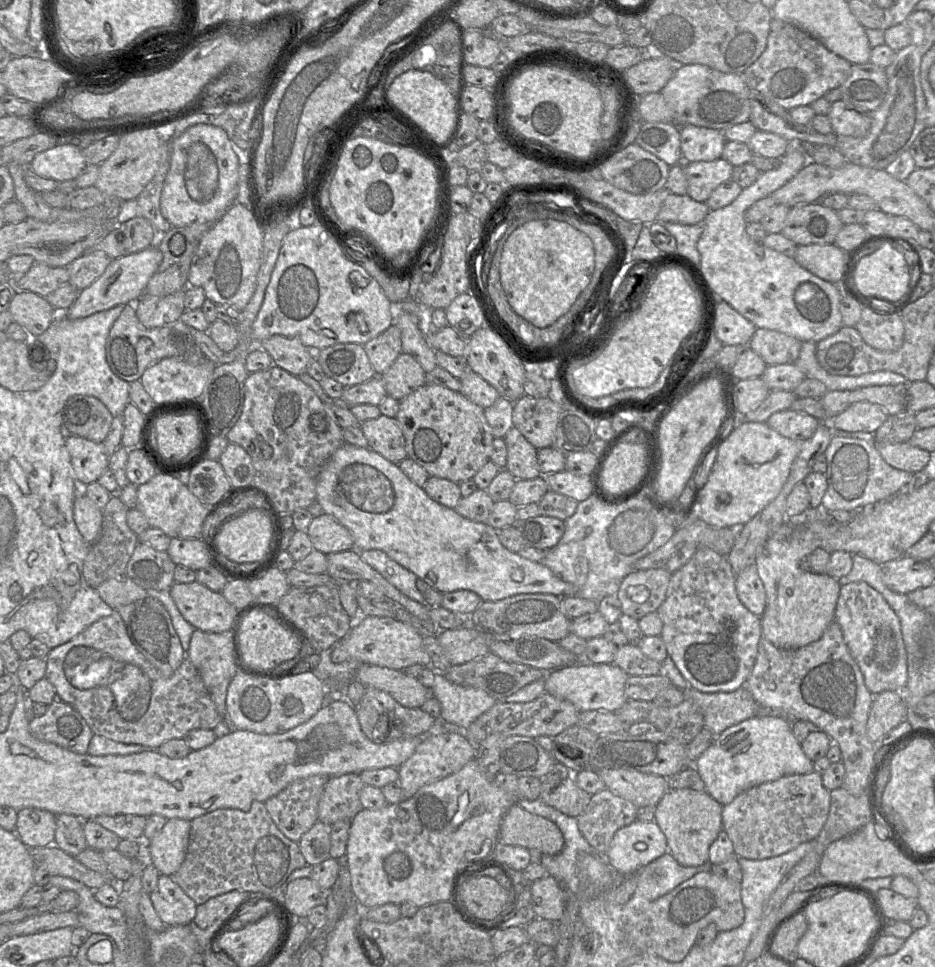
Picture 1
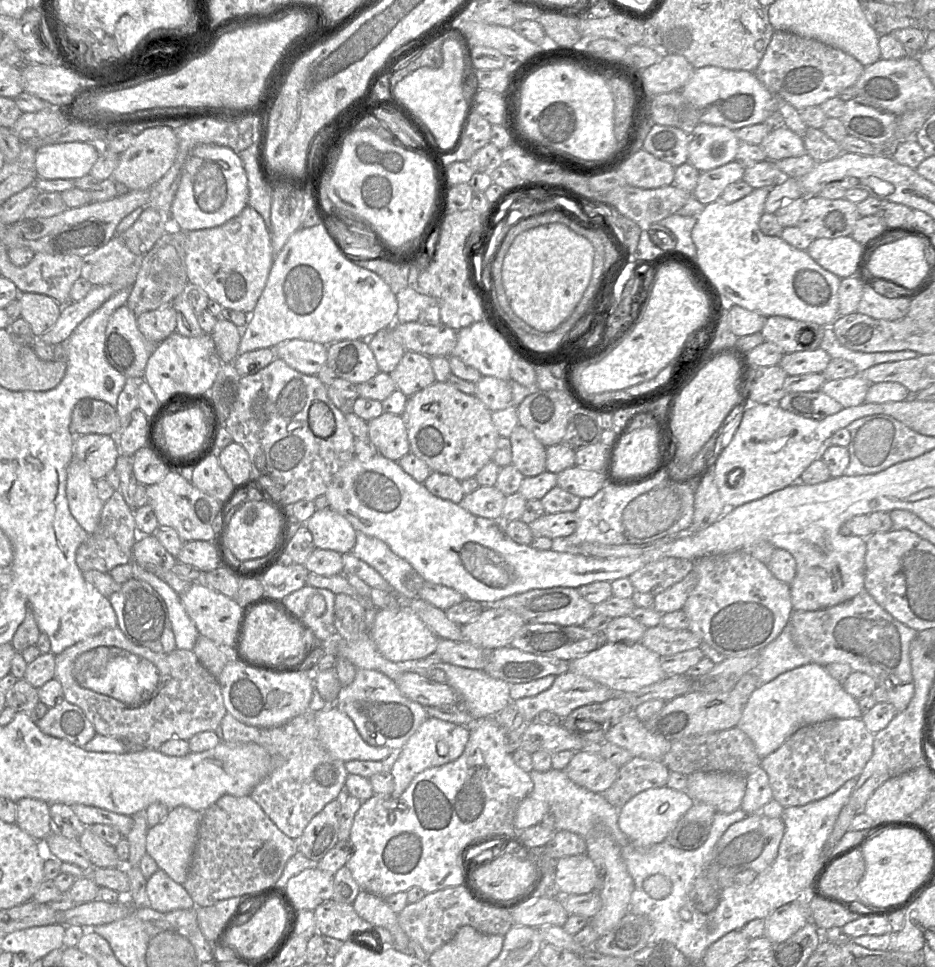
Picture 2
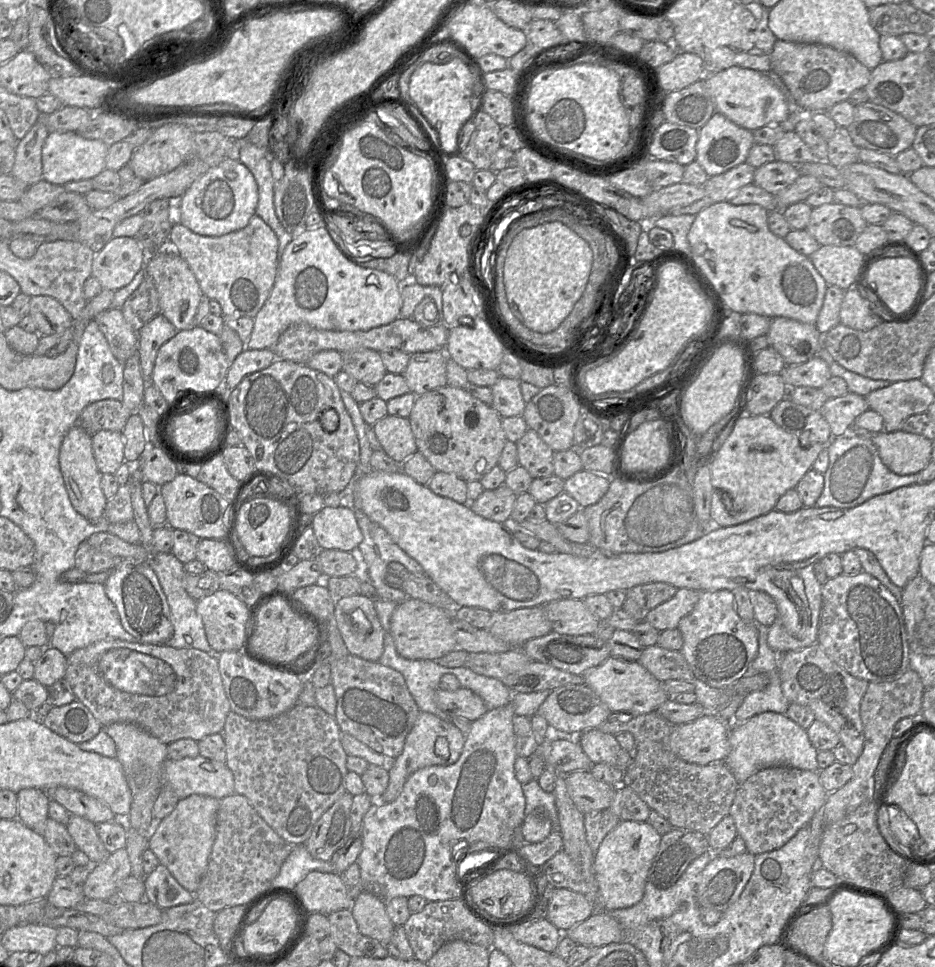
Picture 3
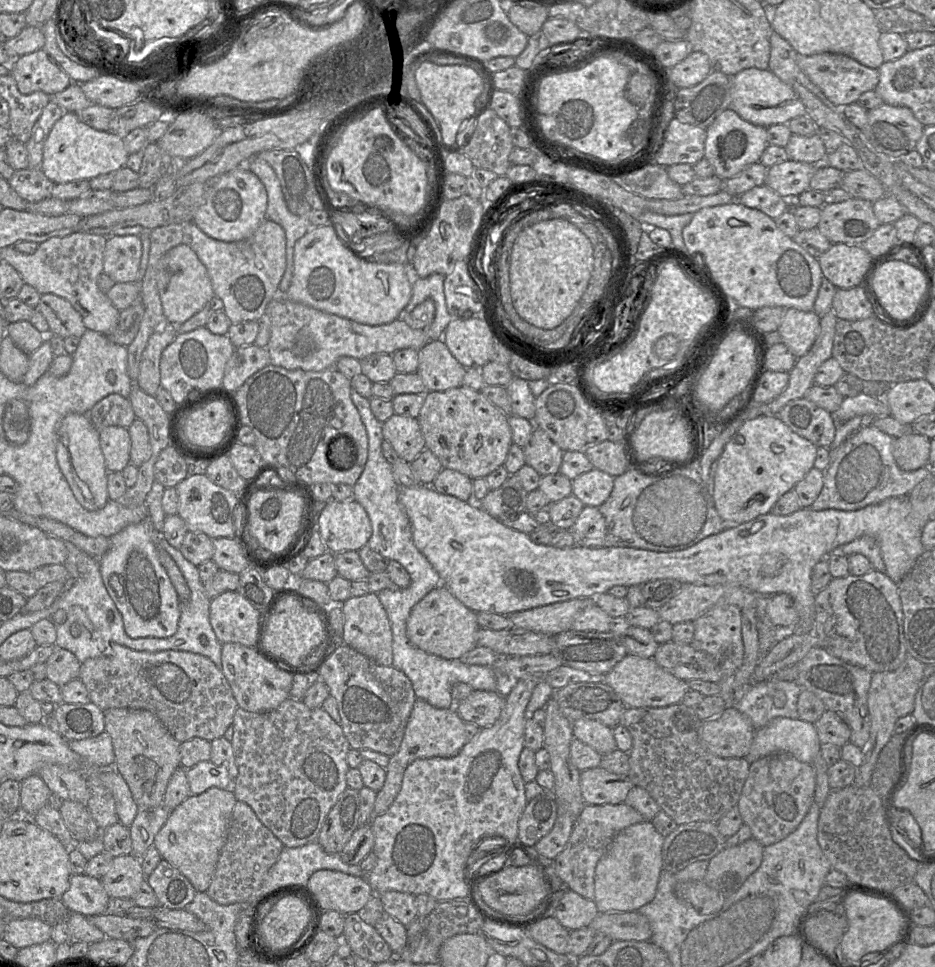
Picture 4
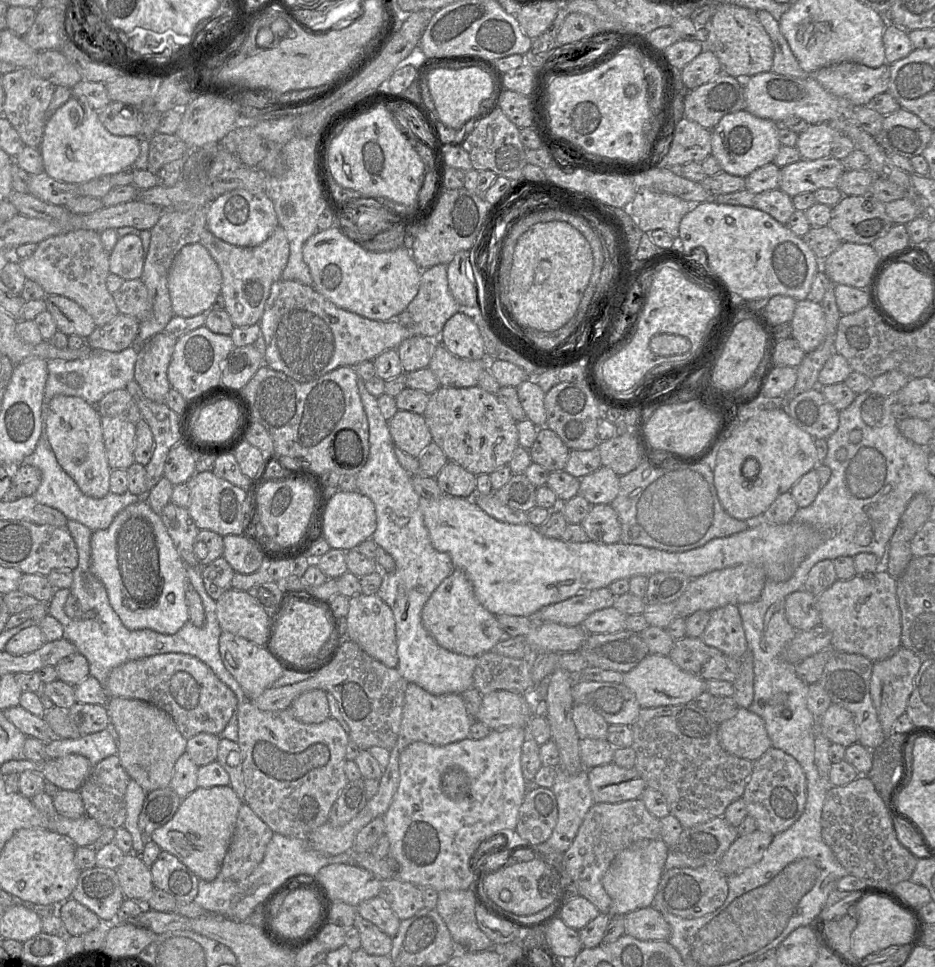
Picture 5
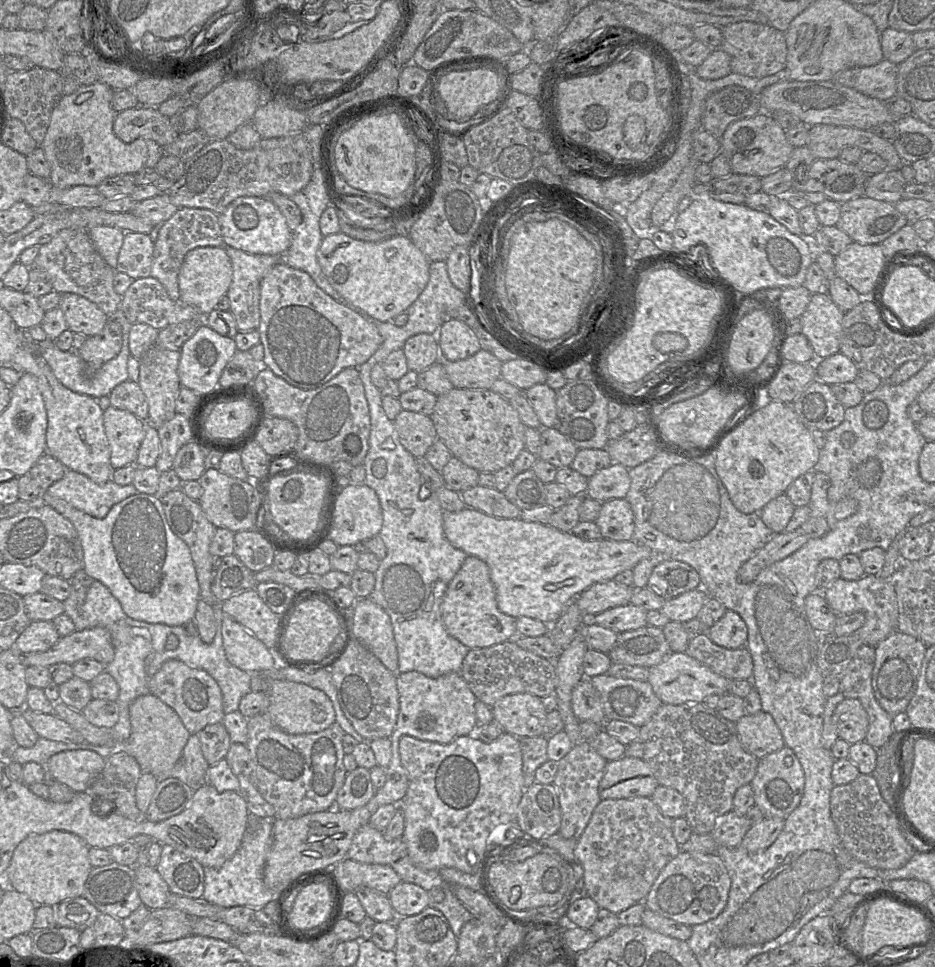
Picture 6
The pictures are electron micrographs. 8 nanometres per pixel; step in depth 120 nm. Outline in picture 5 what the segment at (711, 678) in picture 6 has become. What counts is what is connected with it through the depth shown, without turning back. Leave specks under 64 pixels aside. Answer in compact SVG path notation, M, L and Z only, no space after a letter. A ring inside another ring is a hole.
M648 654L631 671L623 674L623 684L632 690L641 708L686 704L706 691L706 680L682 670L669 655Z

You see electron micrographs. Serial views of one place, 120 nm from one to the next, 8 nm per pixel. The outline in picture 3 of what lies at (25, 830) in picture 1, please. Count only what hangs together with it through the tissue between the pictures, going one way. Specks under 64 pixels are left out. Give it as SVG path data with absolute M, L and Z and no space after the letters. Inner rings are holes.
M25 788L17 793L17 798L17 819L42 835L42 825L48 819L50 802L47 792L37 788Z

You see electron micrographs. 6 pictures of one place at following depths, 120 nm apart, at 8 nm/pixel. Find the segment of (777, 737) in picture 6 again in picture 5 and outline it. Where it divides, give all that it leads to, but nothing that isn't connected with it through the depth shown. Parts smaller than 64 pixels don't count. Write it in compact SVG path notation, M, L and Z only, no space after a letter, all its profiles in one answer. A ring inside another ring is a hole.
M745 708L719 724L718 736L726 752L751 762L772 747L763 719Z

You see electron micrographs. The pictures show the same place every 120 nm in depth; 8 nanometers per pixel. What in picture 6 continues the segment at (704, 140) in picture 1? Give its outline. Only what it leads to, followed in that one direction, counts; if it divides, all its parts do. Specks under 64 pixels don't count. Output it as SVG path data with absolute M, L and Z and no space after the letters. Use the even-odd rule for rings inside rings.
M765 111L730 123L720 142L721 151L728 158L733 173L756 175L761 178L785 167L794 149L786 139L785 130L774 120L771 113Z

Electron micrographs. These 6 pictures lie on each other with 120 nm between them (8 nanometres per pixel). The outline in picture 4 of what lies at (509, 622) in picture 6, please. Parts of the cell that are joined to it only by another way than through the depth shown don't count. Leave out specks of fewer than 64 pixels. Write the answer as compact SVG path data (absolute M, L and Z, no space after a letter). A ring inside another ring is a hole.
M444 585L431 590L412 608L407 619L406 634L411 644L421 650L445 659L459 659L476 645L476 632L480 629L477 612L472 611L458 600Z

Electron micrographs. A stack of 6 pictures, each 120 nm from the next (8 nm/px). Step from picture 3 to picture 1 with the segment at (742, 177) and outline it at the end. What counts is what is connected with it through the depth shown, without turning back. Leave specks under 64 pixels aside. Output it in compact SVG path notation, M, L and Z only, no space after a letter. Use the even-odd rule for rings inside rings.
M725 159L680 163L688 181L688 195L697 202L706 202L711 193L723 182L731 179L733 166Z

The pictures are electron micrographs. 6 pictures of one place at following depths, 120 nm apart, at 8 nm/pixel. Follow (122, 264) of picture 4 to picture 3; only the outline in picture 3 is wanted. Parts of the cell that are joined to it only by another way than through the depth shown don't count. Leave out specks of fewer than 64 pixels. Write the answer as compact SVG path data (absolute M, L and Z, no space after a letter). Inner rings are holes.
M112 237L104 247L95 252L92 274L103 289L116 291L128 285L147 262L147 253L135 237Z

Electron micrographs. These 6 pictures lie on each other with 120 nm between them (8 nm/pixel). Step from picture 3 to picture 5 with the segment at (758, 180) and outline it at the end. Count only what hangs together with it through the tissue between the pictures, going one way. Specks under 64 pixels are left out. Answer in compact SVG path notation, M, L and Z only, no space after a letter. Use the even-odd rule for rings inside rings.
M832 156L816 160L800 159L780 168L778 188L791 197L803 192L814 192L820 188L837 188L838 180L845 171L842 162Z

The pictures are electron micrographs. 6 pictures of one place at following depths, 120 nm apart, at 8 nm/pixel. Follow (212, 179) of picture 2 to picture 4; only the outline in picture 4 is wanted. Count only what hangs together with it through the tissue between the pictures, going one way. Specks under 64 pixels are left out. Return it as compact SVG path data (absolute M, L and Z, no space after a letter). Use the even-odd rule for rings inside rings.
M237 167L210 178L209 181L199 183L207 183L206 201L197 209L193 222L208 236L224 242L240 241L250 237L259 225L267 219L268 196L266 188L260 179L246 167Z

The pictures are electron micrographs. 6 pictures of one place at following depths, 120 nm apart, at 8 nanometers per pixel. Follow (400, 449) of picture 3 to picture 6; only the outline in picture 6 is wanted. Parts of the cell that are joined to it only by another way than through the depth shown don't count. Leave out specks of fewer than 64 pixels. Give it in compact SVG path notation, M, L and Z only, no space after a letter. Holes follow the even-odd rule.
M402 409L393 422L401 444L414 457L425 456L438 439L430 416Z

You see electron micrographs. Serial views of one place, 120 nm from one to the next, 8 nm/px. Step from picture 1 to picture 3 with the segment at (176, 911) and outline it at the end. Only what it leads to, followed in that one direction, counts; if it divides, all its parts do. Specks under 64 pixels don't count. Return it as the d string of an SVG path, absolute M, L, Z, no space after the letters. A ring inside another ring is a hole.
M159 864L152 873L146 875L143 881L145 900L161 910L182 904L190 904L195 899L194 893L182 887L162 864Z

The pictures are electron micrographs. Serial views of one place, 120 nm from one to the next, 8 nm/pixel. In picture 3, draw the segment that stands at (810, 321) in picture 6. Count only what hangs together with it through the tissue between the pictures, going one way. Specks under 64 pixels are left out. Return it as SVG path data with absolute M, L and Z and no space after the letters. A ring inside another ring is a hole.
M787 317L772 318L767 336L769 346L777 350L787 366L807 362L822 347L823 335L815 323L804 323Z

